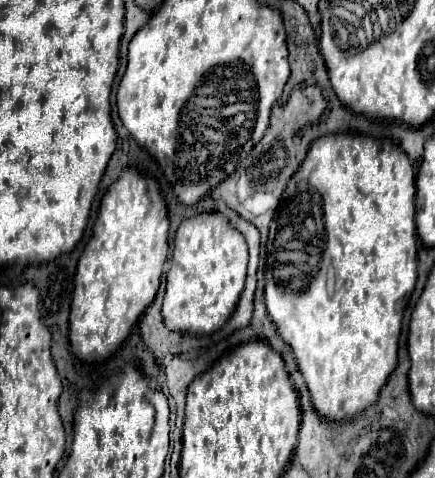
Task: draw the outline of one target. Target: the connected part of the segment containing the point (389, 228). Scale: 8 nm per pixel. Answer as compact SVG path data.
M327 134L315 140L307 152L307 158L299 172L289 180L289 186L283 194L277 214L271 222L269 242L267 242L267 284L265 284L265 304L267 312L277 326L283 342L291 346L295 360L299 364L299 372L305 378L305 384L311 392L311 402L323 420L351 420L351 416L359 416L365 408L379 400L379 388L391 376L397 366L397 348L401 334L403 312L409 302L409 294L417 282L417 234L415 234L415 170L409 156L391 140L375 140L371 136L355 136L355 134Z

